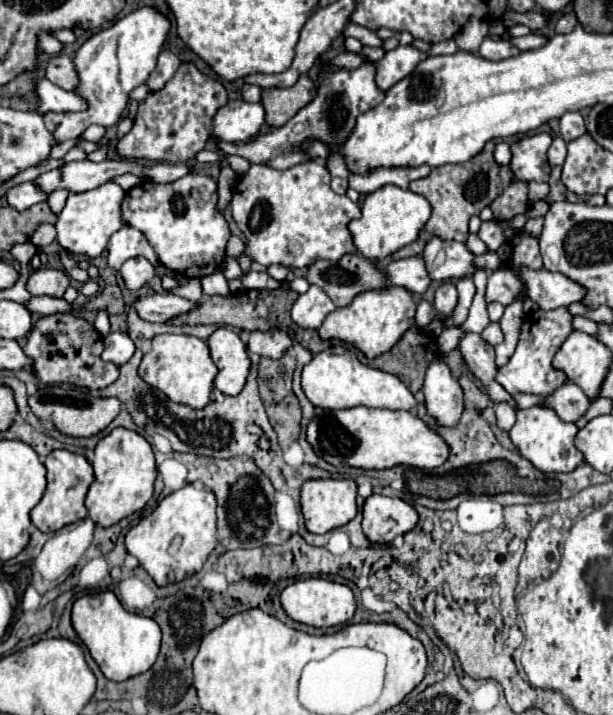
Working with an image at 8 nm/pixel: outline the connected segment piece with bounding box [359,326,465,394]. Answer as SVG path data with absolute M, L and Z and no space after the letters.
M411 326L411 328L401 336L401 340L399 340L391 350L387 350L385 354L381 354L381 356L377 356L377 358L373 358L373 360L365 358L363 354L359 354L359 356L361 356L361 360L363 360L365 364L369 364L369 366L373 366L373 368L379 368L379 370L383 370L383 372L389 372L389 374L399 376L399 378L407 384L407 388L409 388L413 394L421 388L423 378L425 378L425 372L427 372L427 366L429 366L431 362L447 362L447 366L451 368L451 374L453 374L455 378L459 378L459 376L465 372L465 360L463 360L459 348L455 348L455 350L449 352L449 354L437 354L437 340L435 340L435 336L433 336L431 332L427 332L427 330L421 330L419 326Z

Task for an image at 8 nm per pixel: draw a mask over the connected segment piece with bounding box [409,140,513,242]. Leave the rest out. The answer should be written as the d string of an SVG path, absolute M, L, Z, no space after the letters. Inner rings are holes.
M491 140L471 162L457 164L457 168L455 166L433 168L427 178L413 180L409 184L409 190L425 196L433 206L433 214L425 224L425 232L429 236L441 236L445 240L465 242L469 234L467 232L469 218L473 214L479 214L485 206L489 206L513 182L511 168L497 164L493 158L493 152L495 152L495 142ZM455 170L457 170L457 176L455 176Z

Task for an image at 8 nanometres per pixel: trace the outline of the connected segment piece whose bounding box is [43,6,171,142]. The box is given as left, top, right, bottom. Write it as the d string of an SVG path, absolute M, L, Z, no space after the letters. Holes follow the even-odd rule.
M143 6L125 18L117 20L111 28L97 32L91 36L77 52L75 66L79 74L79 88L77 92L87 98L89 108L85 112L47 112L43 114L47 130L59 140L73 140L79 138L87 126L101 124L113 126L119 122L123 108L129 102L129 92L143 84L151 70L155 70L157 56L169 36L171 20L159 12L155 6ZM117 42L117 46L115 46Z

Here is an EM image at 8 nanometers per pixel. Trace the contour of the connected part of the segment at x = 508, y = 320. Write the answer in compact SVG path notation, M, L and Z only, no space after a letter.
M523 292L523 298L521 300L515 300L511 302L507 308L505 308L505 314L501 318L501 328L503 328L503 334L505 334L505 342L495 346L495 352L497 352L497 366L503 366L509 362L511 354L515 352L520 329L525 316L523 310L523 302L527 300L527 294Z

